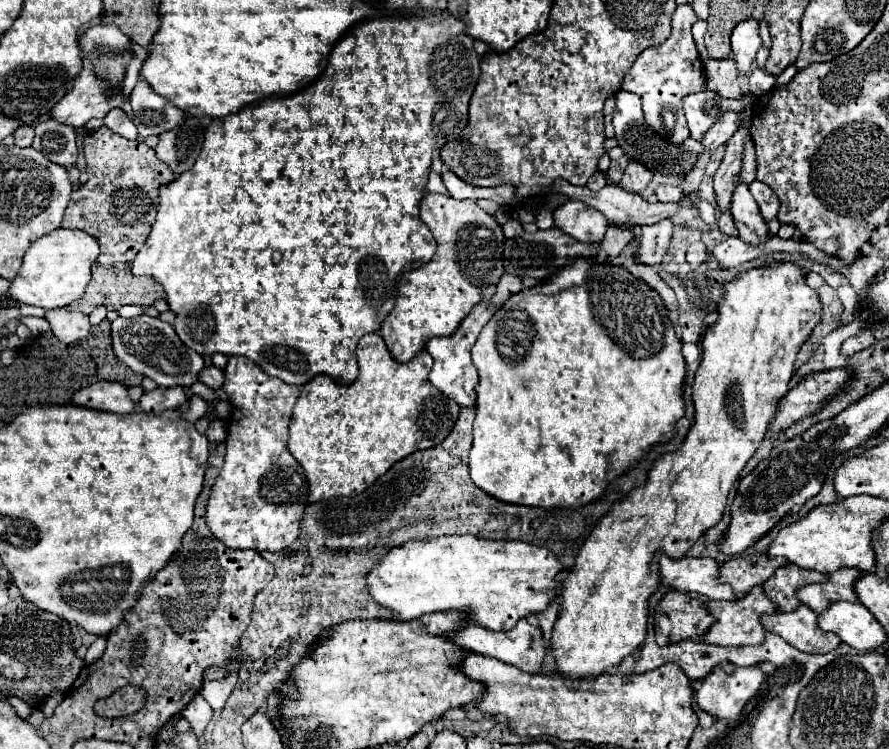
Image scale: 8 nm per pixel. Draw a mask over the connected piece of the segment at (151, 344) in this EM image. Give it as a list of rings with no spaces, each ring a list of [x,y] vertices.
[[[135,316],[135,318],[117,318],[111,326],[113,336],[113,352],[115,356],[127,364],[133,372],[139,372],[147,378],[153,378],[159,386],[191,386],[197,382],[197,374],[203,368],[203,358],[195,350],[189,350],[173,330],[171,324],[151,318],[151,316]]]

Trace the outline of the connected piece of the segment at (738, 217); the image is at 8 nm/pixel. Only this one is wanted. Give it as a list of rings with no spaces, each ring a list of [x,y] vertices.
[[[737,182],[737,186],[735,186],[733,202],[731,202],[731,216],[735,220],[739,236],[745,242],[759,244],[767,238],[767,234],[769,234],[767,224],[761,218],[761,214],[757,210],[757,202],[749,194],[749,186],[745,182]]]

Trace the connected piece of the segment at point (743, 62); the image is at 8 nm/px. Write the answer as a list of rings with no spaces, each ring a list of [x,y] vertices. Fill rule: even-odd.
[[[749,18],[739,22],[731,34],[731,50],[733,50],[731,58],[737,62],[739,74],[751,72],[759,46],[761,46],[761,36],[759,36],[757,20]]]

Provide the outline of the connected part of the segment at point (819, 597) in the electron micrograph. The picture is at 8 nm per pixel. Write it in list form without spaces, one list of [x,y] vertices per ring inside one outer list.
[[[855,568],[835,570],[833,574],[829,574],[829,578],[825,582],[809,584],[809,586],[803,586],[801,590],[797,590],[797,598],[799,598],[799,602],[813,608],[817,614],[833,602],[839,602],[839,600],[853,602],[853,600],[857,600],[853,582],[859,578],[859,574],[861,572],[857,572]]]

